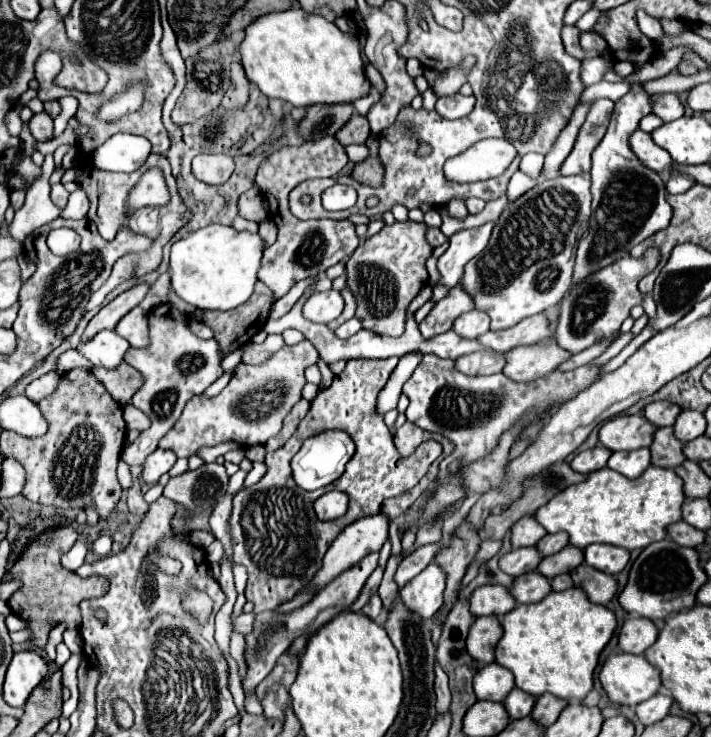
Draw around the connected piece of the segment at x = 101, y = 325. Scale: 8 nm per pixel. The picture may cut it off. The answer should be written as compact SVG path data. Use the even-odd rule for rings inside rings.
M137 284L133 286L131 290L127 292L121 292L115 300L111 300L107 306L103 306L95 318L91 318L91 322L87 324L85 332L83 332L83 338L81 340L89 340L91 336L95 336L99 330L113 330L115 324L135 306L141 304L141 300L145 298L145 294L149 292L149 284Z

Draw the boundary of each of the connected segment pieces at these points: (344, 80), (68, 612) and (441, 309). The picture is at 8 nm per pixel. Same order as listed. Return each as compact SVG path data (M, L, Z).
M301 8L259 16L245 28L239 54L249 82L257 84L265 96L285 100L293 106L355 102L369 92L359 42L343 36L323 16L307 14Z
M71 522L45 530L43 534L39 534L25 546L25 550L19 554L19 558L11 566L11 570L7 570L7 574L3 576L3 582L19 580L23 584L9 598L9 608L13 610L13 614L21 616L27 622L27 630L31 630L33 634L31 644L39 648L47 646L47 638L49 638L53 624L65 624L67 628L79 626L79 620L81 620L79 602L81 600L99 598L107 592L105 578L99 578L99 576L81 578L75 572L61 566L61 556L73 546L77 538L79 538L79 530Z
M453 286L445 298L435 302L429 316L419 324L419 330L423 338L433 338L437 334L443 334L453 326L453 320L459 314L469 312L473 308L475 308L473 296L461 286Z

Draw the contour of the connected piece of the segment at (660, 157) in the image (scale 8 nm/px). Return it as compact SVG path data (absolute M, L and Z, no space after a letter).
M635 130L629 138L629 146L633 150L633 154L641 160L643 166L655 170L655 172L667 172L667 168L671 168L673 160L669 156L667 150L659 148L653 140L651 134L643 132L643 130Z

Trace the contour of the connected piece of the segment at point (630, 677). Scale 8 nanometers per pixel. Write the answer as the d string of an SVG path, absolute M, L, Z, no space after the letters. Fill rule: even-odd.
M611 654L599 672L599 682L613 704L637 706L657 694L659 670L645 656Z

